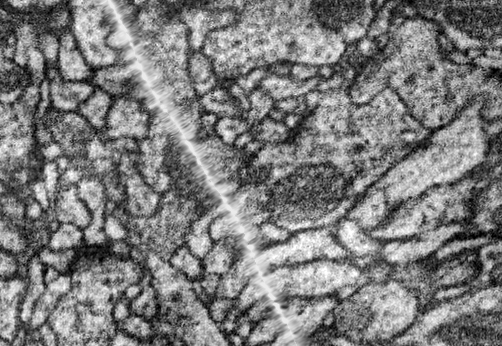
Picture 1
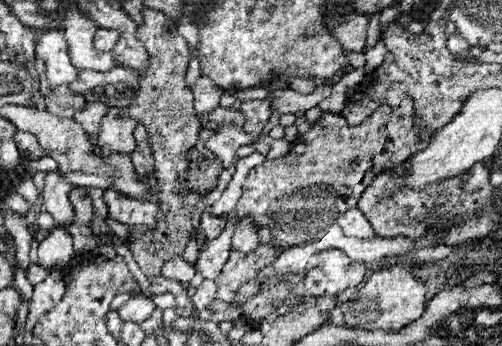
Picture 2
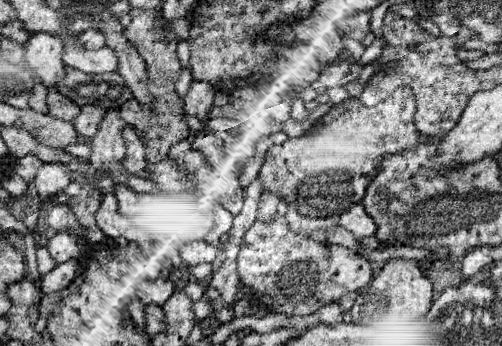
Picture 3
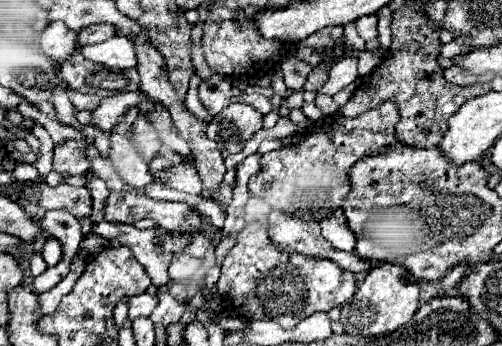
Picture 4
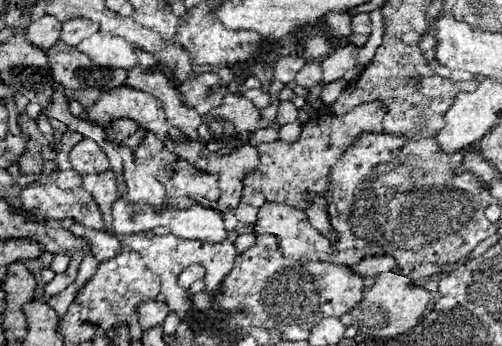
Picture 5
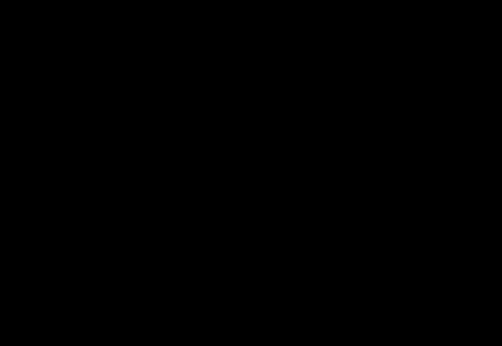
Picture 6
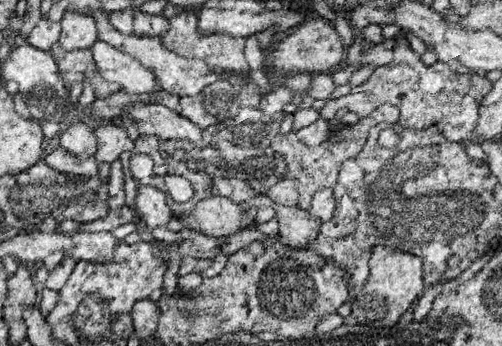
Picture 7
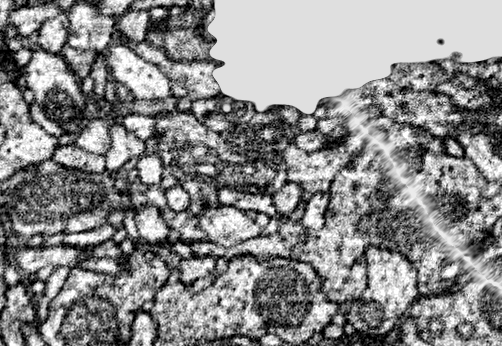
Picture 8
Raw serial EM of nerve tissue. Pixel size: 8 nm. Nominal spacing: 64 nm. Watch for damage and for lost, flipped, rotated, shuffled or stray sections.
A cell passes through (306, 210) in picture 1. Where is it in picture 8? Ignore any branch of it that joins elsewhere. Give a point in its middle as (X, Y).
(314, 170)

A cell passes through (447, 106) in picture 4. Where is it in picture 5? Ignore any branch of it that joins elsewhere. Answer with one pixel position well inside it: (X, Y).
(416, 100)

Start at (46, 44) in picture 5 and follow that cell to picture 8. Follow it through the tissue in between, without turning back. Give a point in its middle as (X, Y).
(52, 33)

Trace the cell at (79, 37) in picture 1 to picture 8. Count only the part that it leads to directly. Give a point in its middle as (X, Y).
(145, 81)

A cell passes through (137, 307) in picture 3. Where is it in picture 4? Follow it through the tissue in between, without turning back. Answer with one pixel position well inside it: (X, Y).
(127, 344)

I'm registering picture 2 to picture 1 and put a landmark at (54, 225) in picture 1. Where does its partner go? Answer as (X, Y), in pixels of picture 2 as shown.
(45, 229)

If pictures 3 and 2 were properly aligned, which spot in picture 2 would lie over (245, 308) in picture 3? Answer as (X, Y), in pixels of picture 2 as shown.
(225, 328)

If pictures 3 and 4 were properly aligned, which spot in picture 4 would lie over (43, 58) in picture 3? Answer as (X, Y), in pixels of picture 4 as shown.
(57, 48)

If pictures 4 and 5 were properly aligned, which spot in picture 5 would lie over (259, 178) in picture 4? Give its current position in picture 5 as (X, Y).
(249, 173)

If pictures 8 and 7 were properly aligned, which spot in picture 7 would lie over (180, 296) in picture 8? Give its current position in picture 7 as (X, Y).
(184, 288)

